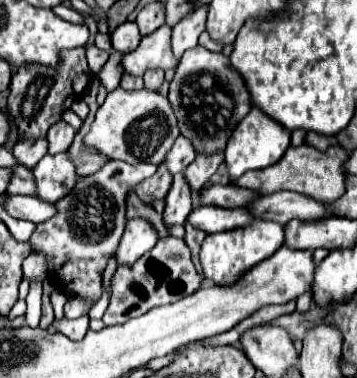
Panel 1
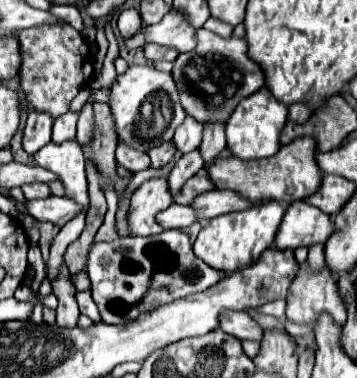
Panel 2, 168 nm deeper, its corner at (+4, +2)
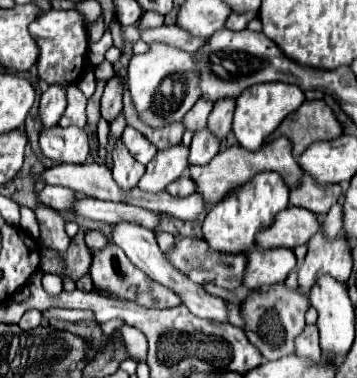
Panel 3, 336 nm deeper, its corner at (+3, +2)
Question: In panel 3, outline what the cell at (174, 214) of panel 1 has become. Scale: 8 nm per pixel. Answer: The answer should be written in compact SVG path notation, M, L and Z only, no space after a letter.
M209 128L199 130L191 142L189 164L207 164L219 152L219 146L221 146L221 140Z

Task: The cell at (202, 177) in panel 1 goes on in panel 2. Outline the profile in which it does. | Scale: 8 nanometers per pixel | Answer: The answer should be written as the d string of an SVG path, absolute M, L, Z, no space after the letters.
M204 124L204 134L202 134L202 144L200 144L200 156L204 162L214 162L216 156L226 148L226 134L224 126L220 124Z

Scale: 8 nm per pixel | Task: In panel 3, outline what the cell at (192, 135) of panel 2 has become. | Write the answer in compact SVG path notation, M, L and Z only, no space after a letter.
M199 98L199 102L195 102L195 106L189 110L189 114L185 114L183 122L189 130L197 132L201 128L205 128L207 124L207 116L213 110L213 102L205 102L205 98Z

